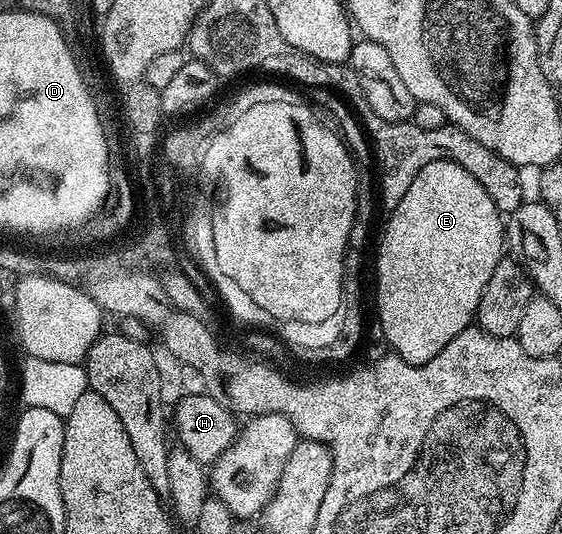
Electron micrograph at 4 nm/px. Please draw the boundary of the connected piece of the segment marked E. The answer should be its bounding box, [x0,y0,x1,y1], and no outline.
[376,159,504,365]

